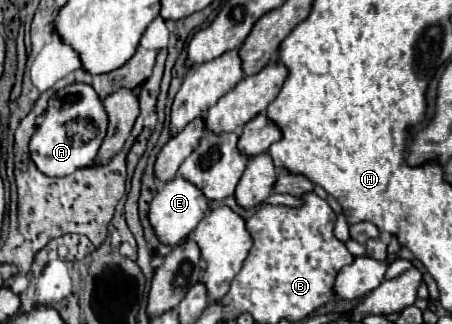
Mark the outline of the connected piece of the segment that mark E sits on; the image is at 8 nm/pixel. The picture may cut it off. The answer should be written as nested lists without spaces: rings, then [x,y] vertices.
[[[177,176],[171,182],[167,182],[163,190],[153,198],[149,208],[149,222],[161,244],[177,246],[195,230],[199,220],[205,216],[207,208],[209,208],[209,202],[201,198],[201,192],[191,182],[185,182],[181,176]]]

